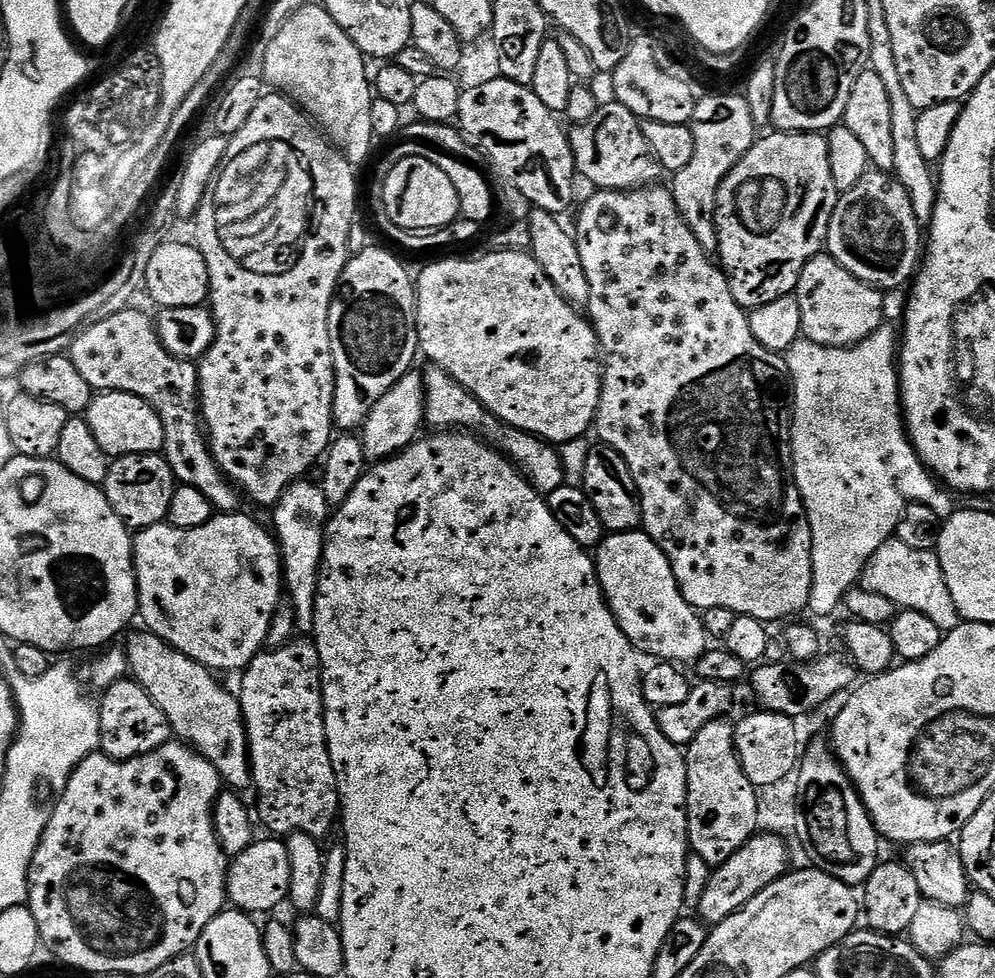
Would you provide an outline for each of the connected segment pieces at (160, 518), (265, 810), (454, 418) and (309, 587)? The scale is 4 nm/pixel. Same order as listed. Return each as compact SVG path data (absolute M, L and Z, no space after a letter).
M151 452L115 457L109 463L106 482L102 487L118 518L122 518L129 529L139 530L167 521L170 498L174 498L178 481L164 455Z
M296 638L281 648L260 651L239 677L238 699L244 715L244 733L248 735L251 787L256 788L260 820L276 838L296 831L323 838L340 816L342 801L330 762L320 674L315 643Z
M435 366L429 367L427 370L429 372L423 373L424 418L429 429L475 430L477 433L483 434L523 472L525 478L542 494L558 490L564 485L562 458L553 445L546 440L539 440L536 436L531 436L529 432L510 428L507 424L500 423L477 396L466 391L453 376L446 374L446 370Z
M315 479L296 480L284 491L279 504L271 509L271 531L280 545L280 559L284 566L284 587L290 606L296 615L296 627L301 633L311 633L314 610L318 598L320 563L324 557L324 532L328 529L330 505Z

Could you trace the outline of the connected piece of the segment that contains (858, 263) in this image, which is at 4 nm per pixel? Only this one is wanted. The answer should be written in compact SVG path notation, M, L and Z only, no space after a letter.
M870 170L858 186L840 193L834 218L830 218L826 252L854 278L881 290L900 288L915 277L922 260L922 225L914 218L914 206L895 175Z

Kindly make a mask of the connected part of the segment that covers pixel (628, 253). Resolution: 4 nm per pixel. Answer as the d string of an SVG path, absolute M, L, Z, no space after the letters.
M659 183L650 184L646 188L631 188L625 192L609 192L607 190L596 190L591 194L592 197L584 204L584 209L580 212L580 221L574 227L574 235L576 237L576 245L578 246L578 254L582 258L582 270L586 270L586 282L590 282L590 298L586 305L586 315L592 321L596 336L600 339L600 350L602 353L602 379L600 382L600 405L596 411L596 423L594 432L597 432L599 443L609 444L614 450L618 450L618 454L622 454L622 458L626 458L626 462L630 466L630 470L634 474L634 482L638 486L638 494L642 502L642 514L644 515L643 531L648 533L648 537L661 548L666 554L666 558L672 563L674 570L674 578L678 582L678 590L682 594L682 598L686 598L686 602L691 608L703 612L712 608L728 608L736 615L754 617L763 624L771 624L782 618L794 618L800 612L804 612L808 606L810 598L810 590L812 589L812 535L810 534L810 522L808 515L804 509L804 503L800 497L800 491L796 485L794 478L794 470L792 469L792 405L794 397L792 395L792 375L788 369L787 359L781 353L771 352L762 346L762 342L758 342L758 338L754 338L754 334L750 330L750 322L748 321L748 312L740 307L740 303L734 298L734 294L728 285L728 277L715 263L710 261L709 253L705 252L704 247L698 242L698 238L694 238L694 234L690 230L690 226L686 224L678 206L672 197L671 187L664 186L660 188Z

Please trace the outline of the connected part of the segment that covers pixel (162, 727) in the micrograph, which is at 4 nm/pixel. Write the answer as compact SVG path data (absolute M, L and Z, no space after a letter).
M125 678L114 682L114 686L103 691L104 696L98 700L100 709L100 746L99 751L104 752L115 760L129 760L138 758L142 754L150 754L158 750L158 746L169 743L174 733L168 724L166 714L146 694L146 690L138 681Z

